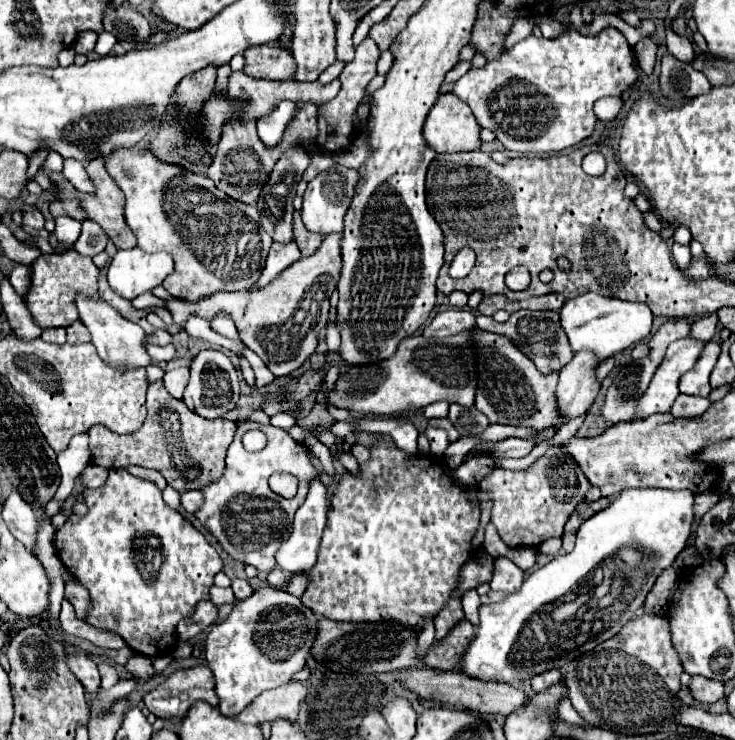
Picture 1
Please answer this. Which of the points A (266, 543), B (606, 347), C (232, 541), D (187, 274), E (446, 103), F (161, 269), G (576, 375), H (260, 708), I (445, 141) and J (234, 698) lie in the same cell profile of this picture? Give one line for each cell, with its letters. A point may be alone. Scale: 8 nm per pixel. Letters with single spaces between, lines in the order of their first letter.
A C
B
D
E I
F
G
H
J

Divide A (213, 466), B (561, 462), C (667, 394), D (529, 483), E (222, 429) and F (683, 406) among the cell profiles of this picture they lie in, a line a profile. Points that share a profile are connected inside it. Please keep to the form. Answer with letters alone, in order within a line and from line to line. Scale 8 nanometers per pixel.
A E
B D
C
F

